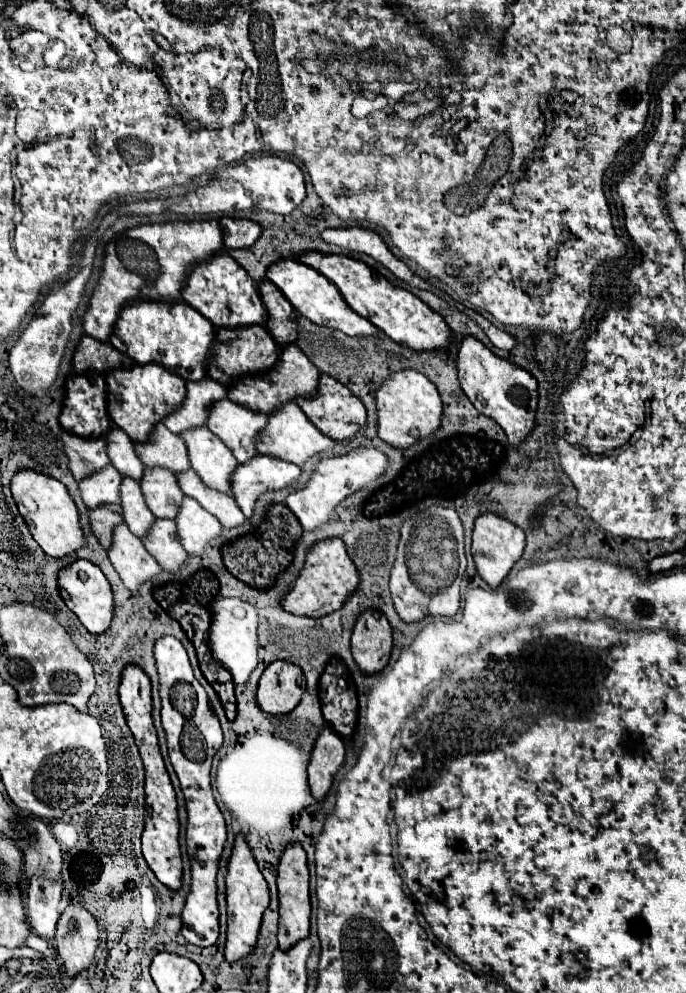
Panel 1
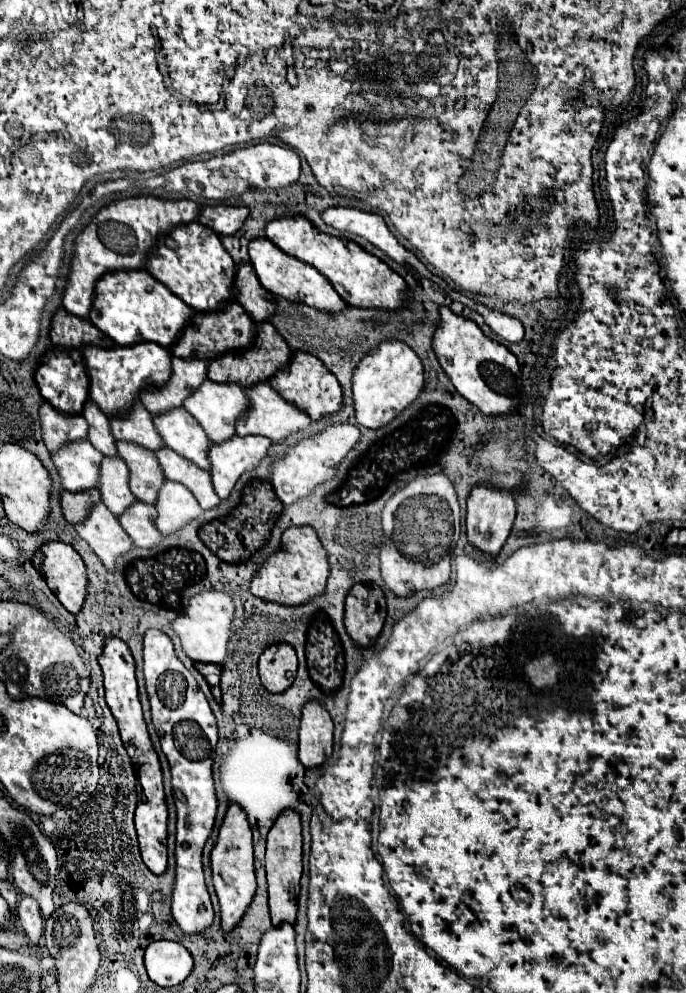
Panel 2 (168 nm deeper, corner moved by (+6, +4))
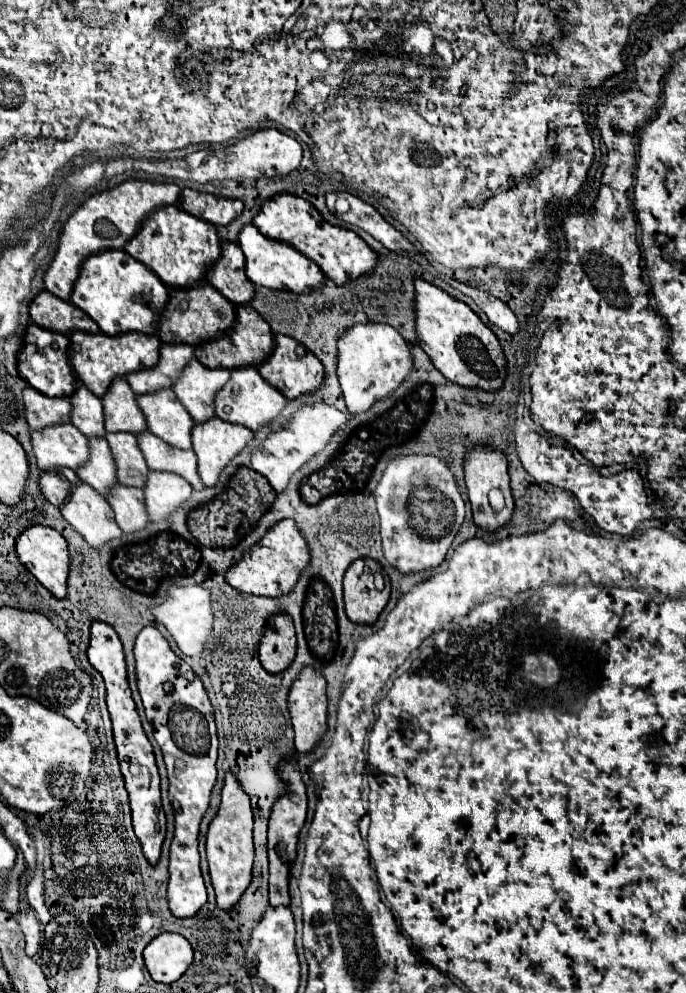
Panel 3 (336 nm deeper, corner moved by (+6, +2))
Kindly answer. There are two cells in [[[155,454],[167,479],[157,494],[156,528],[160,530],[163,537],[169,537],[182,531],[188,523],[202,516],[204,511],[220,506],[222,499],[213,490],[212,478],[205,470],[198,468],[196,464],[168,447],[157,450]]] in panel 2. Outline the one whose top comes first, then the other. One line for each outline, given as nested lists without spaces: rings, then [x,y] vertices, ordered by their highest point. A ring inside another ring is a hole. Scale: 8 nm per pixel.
[[[168,447],[157,450],[155,454],[166,479],[186,486],[198,500],[202,510],[212,510],[220,506],[222,499],[213,490],[209,473]]]
[[[166,480],[161,485],[155,508],[157,511],[156,528],[160,530],[163,537],[176,535],[188,523],[202,516],[205,511],[186,486],[170,480]]]

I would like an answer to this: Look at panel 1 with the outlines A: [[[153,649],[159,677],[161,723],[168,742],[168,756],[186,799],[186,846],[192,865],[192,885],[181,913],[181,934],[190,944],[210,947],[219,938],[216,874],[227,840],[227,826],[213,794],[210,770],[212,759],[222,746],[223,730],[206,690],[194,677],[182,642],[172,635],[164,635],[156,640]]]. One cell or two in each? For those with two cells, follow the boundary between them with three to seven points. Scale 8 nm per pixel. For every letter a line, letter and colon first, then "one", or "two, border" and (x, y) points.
A: one

